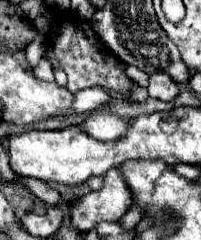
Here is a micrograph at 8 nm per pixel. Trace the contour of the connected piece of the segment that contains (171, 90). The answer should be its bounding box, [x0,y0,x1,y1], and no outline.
[147,72,179,100]

